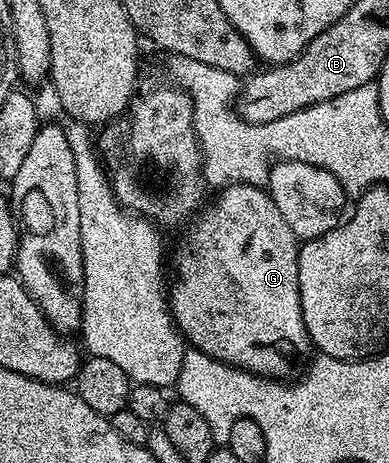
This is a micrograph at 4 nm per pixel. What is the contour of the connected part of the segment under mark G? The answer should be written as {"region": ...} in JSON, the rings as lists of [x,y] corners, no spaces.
{"region":[[[230,183],[218,192],[219,197],[186,225],[187,233],[179,244],[175,281],[169,284],[172,321],[194,351],[204,352],[222,364],[234,364],[254,376],[286,381],[296,375],[295,363],[309,349],[299,293],[300,241],[289,230],[289,222],[277,210],[270,192],[260,185]]]}

